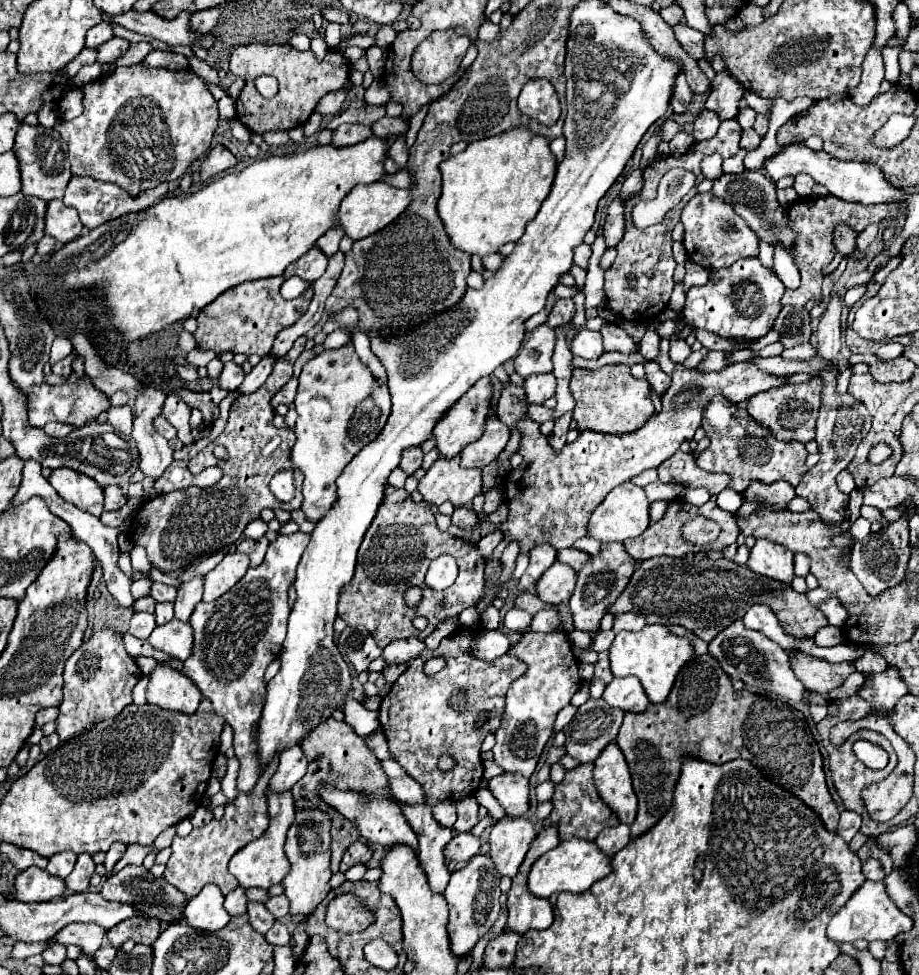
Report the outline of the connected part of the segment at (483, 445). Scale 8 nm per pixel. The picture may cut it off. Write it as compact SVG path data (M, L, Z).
M490 415L482 439L478 439L460 453L462 467L486 467L488 463L498 459L508 439L510 439L510 429L500 419Z

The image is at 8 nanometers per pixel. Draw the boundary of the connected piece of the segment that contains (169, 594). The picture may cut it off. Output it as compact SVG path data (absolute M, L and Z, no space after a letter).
M152 583L152 597L160 603L160 601L174 601L176 599L176 587L172 585L164 585L164 583Z

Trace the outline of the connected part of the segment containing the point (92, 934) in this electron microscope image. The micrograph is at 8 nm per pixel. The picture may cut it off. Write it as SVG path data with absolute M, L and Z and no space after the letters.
M70 923L58 935L58 943L62 945L80 945L86 953L94 953L106 935L106 929L96 923Z

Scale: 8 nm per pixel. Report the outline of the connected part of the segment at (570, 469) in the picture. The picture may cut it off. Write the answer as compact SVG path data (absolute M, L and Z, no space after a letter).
M732 363L728 367L724 367L718 373L708 373L708 375L700 375L696 369L686 369L682 365L676 365L676 371L672 375L672 385L668 389L668 393L662 397L664 403L668 403L668 411L660 411L656 415L652 415L646 425L630 435L598 435L592 431L584 431L580 433L580 437L574 443L568 443L560 453L554 453L546 441L544 435L540 435L538 431L538 423L530 421L528 417L518 421L518 429L522 431L522 443L520 443L520 455L524 457L524 465L520 465L520 469L512 471L506 477L506 485L504 485L504 493L506 493L506 503L510 507L510 515L508 519L498 525L498 529L504 531L504 541L494 549L494 553L488 557L490 561L500 559L503 554L504 547L518 539L518 543L522 543L522 551L530 551L534 545L538 543L550 543L556 549L564 549L564 547L572 547L572 543L580 537L586 537L586 529L588 529L588 521L590 515L594 513L594 509L604 501L604 497L608 495L608 491L612 491L616 485L630 481L632 477L640 475L642 471L650 469L650 467L658 467L662 461L666 461L674 451L678 451L680 443L690 441L696 433L696 429L700 429L702 425L702 413L706 409L706 405L716 397L722 395L724 399L728 399L730 403L740 403L746 401L762 391L774 389L774 387L782 387L786 383L784 377L776 377L768 371L758 369L754 363Z

